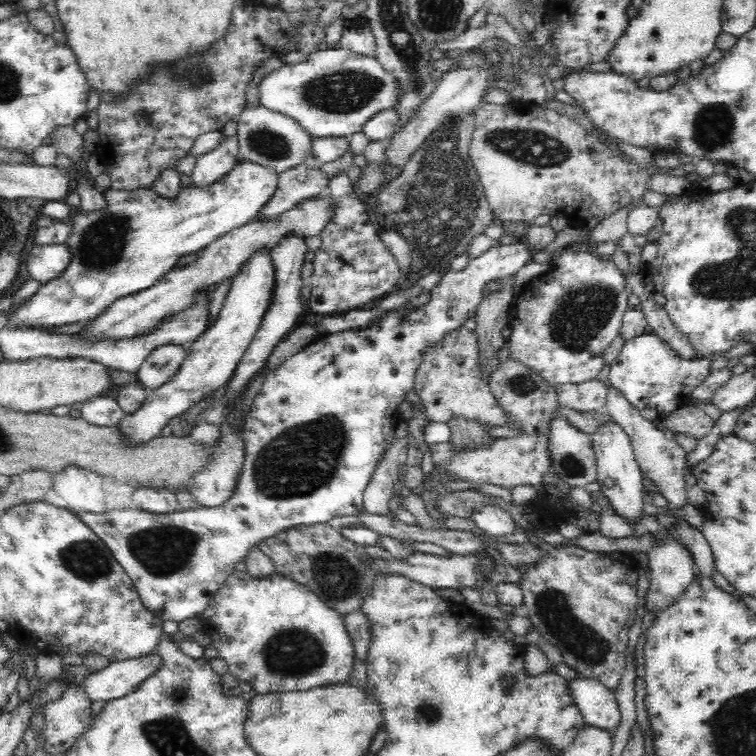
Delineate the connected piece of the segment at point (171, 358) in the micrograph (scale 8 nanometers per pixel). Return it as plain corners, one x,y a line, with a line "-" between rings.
177,344
158,346
146,356
137,370
139,381
147,391
166,382
179,369
186,347

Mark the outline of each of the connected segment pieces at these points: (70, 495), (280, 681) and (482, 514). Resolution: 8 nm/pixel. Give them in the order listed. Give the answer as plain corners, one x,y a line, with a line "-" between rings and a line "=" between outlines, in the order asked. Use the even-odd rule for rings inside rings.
68,465
53,477
53,489
66,501
70,510
96,514
106,512
101,476
98,473
84,467
=
235,571
213,594
200,617
202,629
210,636
217,656
226,661
227,672
240,681
248,680
257,694
301,691
348,681
355,652
343,615
332,610
308,586
288,576
274,572
266,578
253,578
246,571
=
484,504
472,512
471,520
488,538
500,538
512,535
516,531
516,524
511,515
497,504

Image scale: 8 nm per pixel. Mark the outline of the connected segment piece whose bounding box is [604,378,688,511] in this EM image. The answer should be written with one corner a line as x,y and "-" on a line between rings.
610,378
604,382
604,386
606,389
604,410
606,410
610,418
618,422
624,428
624,431
630,435
630,443
632,443
632,449
634,449
634,455
636,455
636,461
638,461
641,471
648,475
648,479
658,483
660,494
668,501
668,508
670,510
679,510
688,502
687,488
684,484
686,452
679,444
676,444
674,439
666,438
664,432
658,429
655,423
646,420
640,414
640,411
626,399
624,391
612,385

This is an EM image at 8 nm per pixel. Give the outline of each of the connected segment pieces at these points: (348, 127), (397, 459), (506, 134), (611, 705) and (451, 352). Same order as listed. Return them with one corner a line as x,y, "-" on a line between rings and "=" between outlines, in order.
327,49
308,54
306,62
284,64
258,84
260,105
295,120
311,138
352,137
378,111
392,109
398,91
392,77
374,57
=
395,435
383,446
372,476
363,490
363,508
368,513
394,516
388,506
394,494
398,470
408,458
408,446
408,436
396,438
=
513,101
501,106
484,102
474,113
476,120
469,144
470,161
498,223
532,224
536,216
548,213
568,220
570,228
584,229
588,217
607,217
628,202
634,206
648,191
645,180
652,174
650,170
641,169
631,158
614,155
610,148
588,134
575,120
544,105
=
582,676
567,679
565,687
586,725
604,727
610,733
615,732
621,715
614,692
600,680
=
463,324
452,327
441,339
432,341
421,352
421,359
413,374
411,391
418,396
426,422
445,422
452,418
472,420
487,426
506,426
522,432
516,417
504,410
490,391
491,374
484,373
484,353
478,346
478,335

